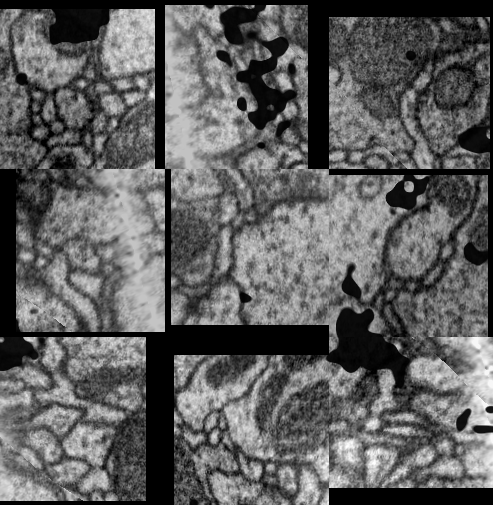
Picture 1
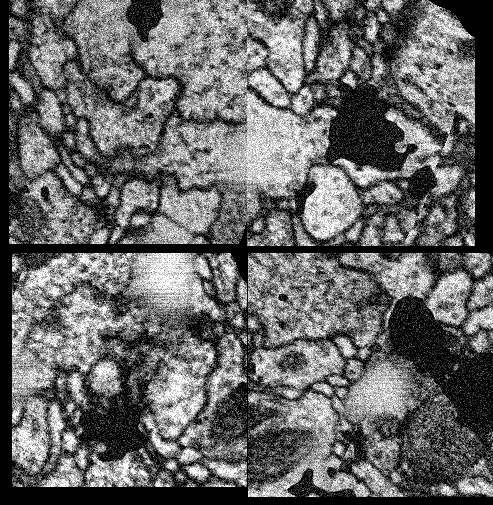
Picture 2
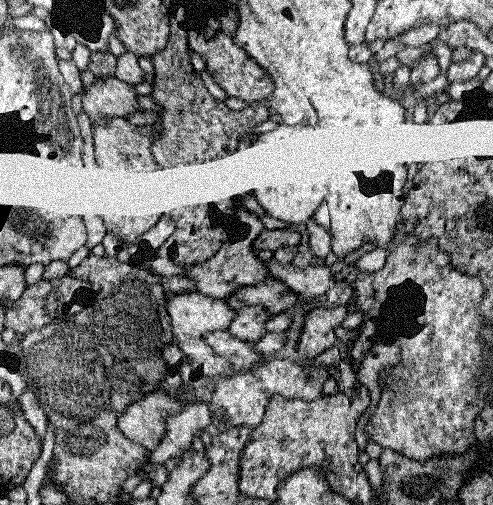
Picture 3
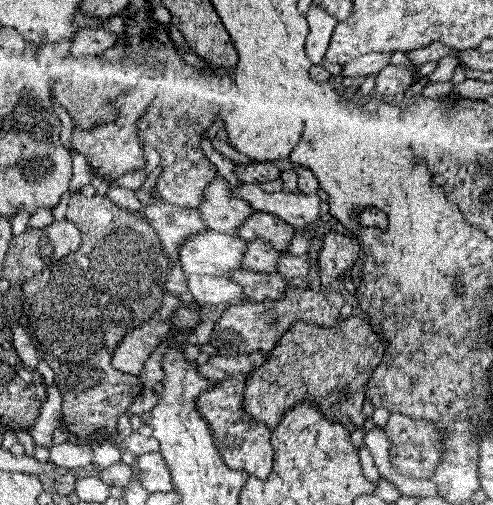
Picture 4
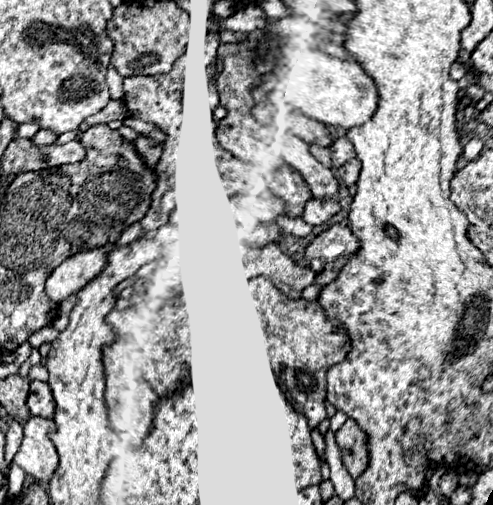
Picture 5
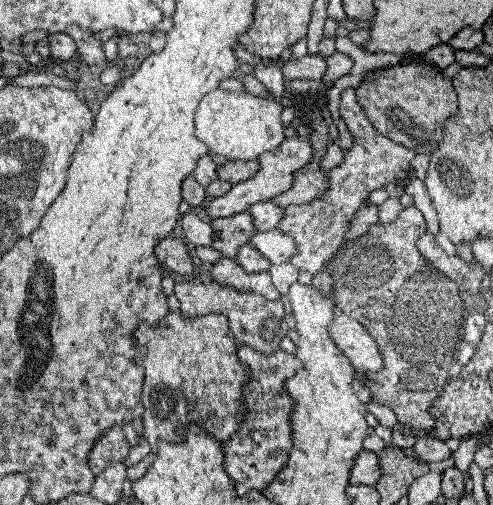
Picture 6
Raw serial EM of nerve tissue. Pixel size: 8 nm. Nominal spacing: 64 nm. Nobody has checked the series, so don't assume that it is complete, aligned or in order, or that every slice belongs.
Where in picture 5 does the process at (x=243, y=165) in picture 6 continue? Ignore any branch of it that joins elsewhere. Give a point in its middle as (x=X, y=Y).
(x=307, y=129)

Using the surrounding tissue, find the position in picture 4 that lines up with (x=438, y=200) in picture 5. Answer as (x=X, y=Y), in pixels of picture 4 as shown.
(x=409, y=165)

